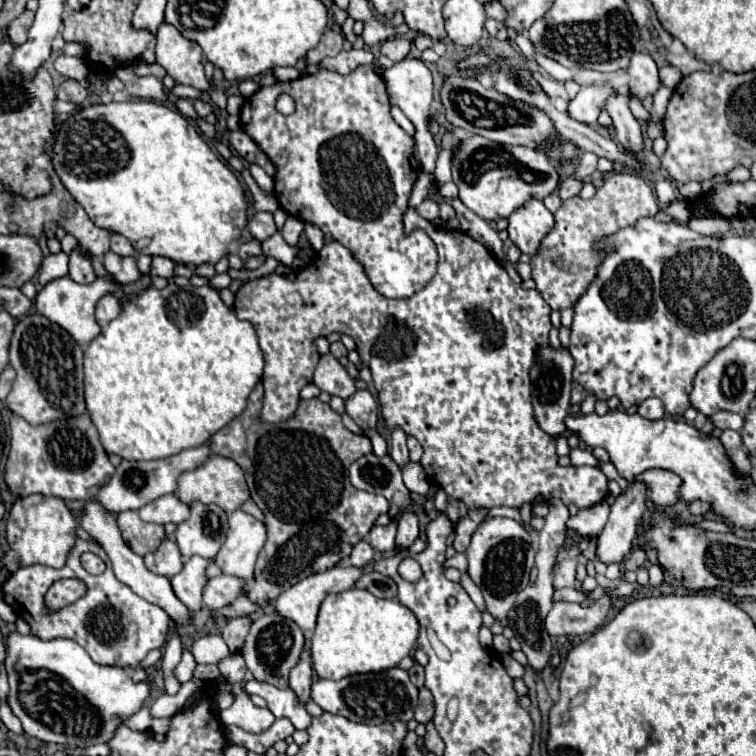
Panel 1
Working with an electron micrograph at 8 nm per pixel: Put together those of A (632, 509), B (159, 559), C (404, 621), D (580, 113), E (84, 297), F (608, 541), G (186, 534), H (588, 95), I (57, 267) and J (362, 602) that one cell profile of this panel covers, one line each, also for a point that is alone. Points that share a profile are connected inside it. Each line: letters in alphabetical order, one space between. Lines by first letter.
A F
B
C J
D H
E
G
I

